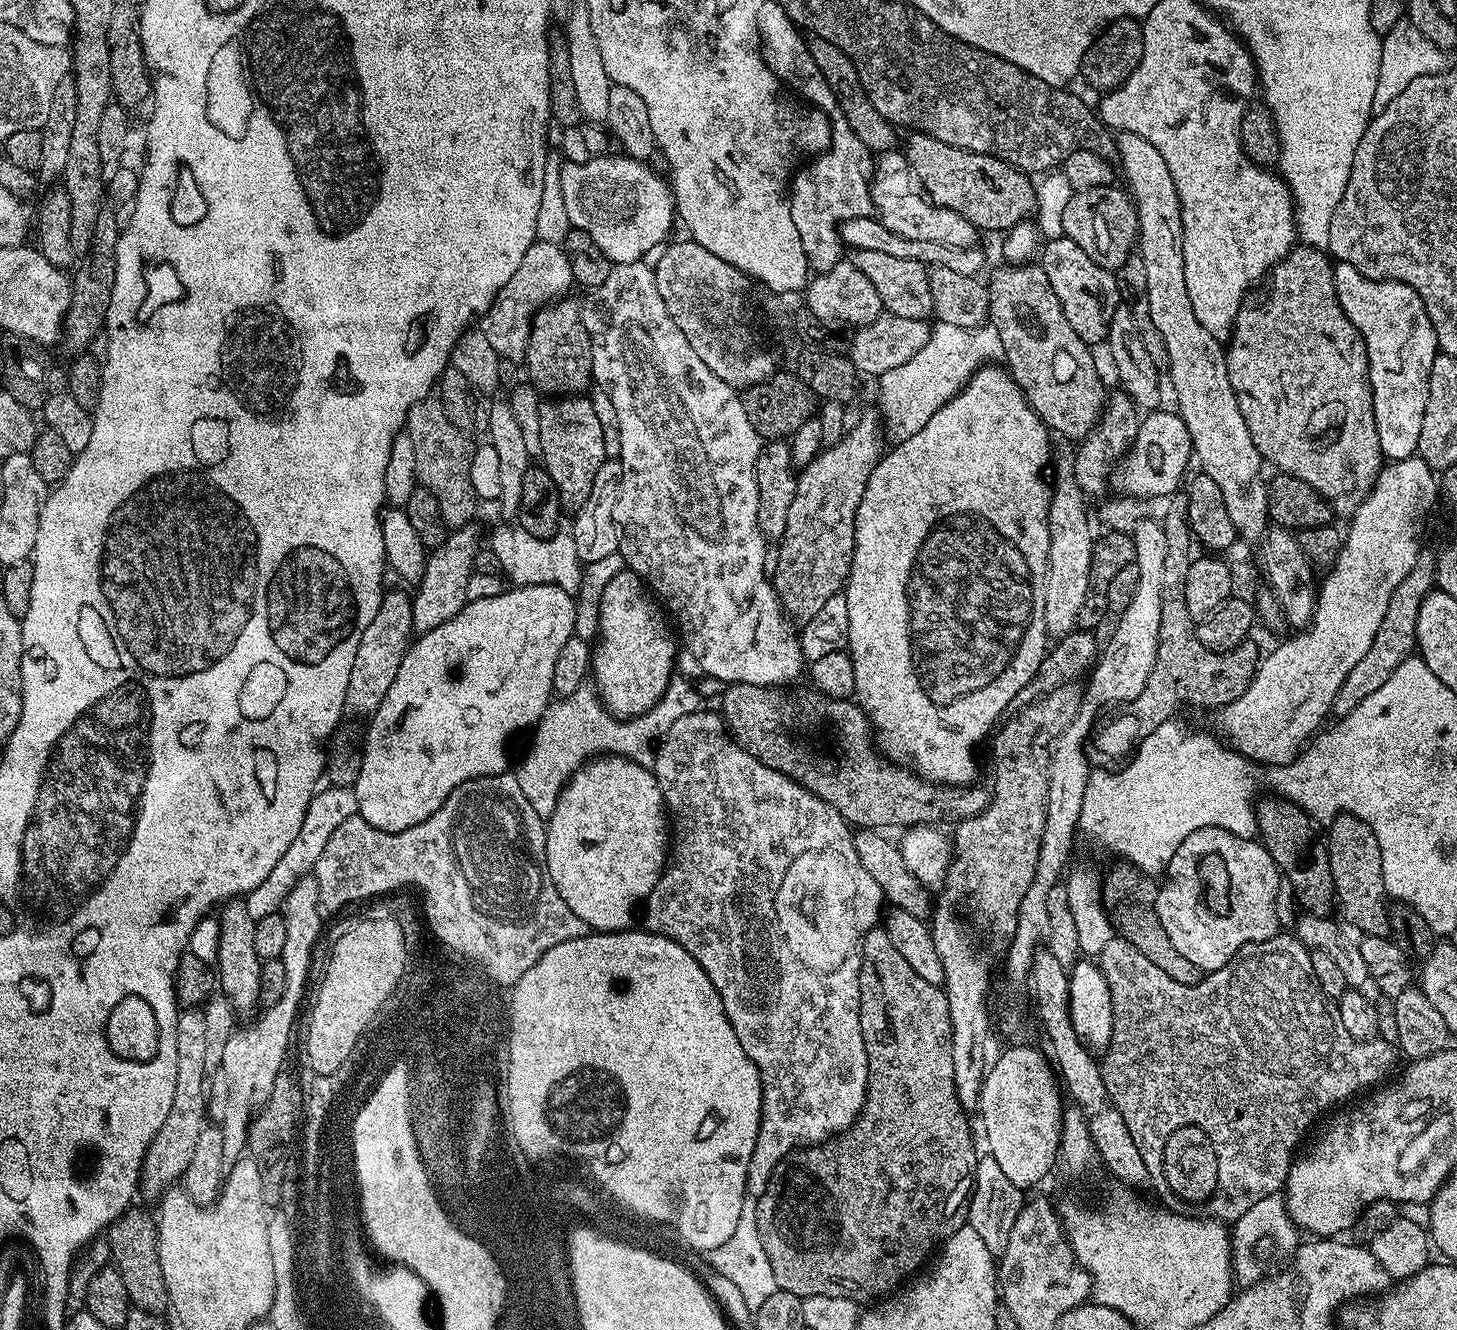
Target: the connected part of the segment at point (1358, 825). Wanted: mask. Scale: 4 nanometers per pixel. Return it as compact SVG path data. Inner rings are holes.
M1347 814L1337 816L1327 828L1326 851L1330 875L1334 878L1338 912L1357 928L1357 933L1366 936L1385 935L1386 904L1376 900L1376 888L1378 892L1378 882L1382 881L1382 854L1376 845L1374 830L1370 830L1362 818Z

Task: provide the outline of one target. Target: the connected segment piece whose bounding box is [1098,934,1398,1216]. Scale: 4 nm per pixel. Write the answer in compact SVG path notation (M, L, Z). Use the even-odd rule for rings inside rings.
M1278 934L1260 944L1247 944L1229 964L1222 966L1217 972L1207 973L1197 984L1174 982L1170 974L1158 970L1158 966L1154 966L1154 962L1150 962L1150 958L1146 958L1146 954L1138 950L1138 946L1130 946L1130 942L1119 938L1108 942L1098 955L1098 967L1106 978L1106 986L1110 986L1113 1008L1112 1037L1103 1053L1104 1060L1102 1058L1106 1090L1110 1090L1110 1098L1122 1114L1126 1130L1130 1130L1130 1138L1134 1138L1138 1154L1142 1154L1142 1162L1146 1162L1146 1170L1156 1172L1156 1156L1160 1156L1160 1128L1176 1128L1176 1124L1184 1124L1184 1120L1196 1120L1196 1124L1204 1124L1204 1128L1212 1132L1212 1140L1216 1140L1216 1152L1220 1152L1220 1184L1224 1184L1224 1208L1236 1208L1236 1200L1240 1200L1240 1216L1246 1214L1246 1210L1250 1210L1254 1202L1262 1202L1262 1198L1277 1195L1285 1187L1288 1169L1291 1168L1294 1153L1297 1151L1295 1148L1299 1146L1304 1131L1327 1108L1335 1109L1351 1101L1351 1096L1359 1088L1368 1090L1379 1085L1385 1079L1383 1076L1391 1070L1396 1056L1398 1057L1397 1049L1383 1038L1355 1040L1348 1033L1340 1020L1339 1011L1333 1005L1332 1008L1328 1005L1331 1004L1329 997L1324 995L1314 978L1312 952L1301 940L1297 940L1295 935L1284 935Z

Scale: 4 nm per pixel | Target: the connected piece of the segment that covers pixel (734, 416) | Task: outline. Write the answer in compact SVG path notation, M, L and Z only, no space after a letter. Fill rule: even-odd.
M635 260L629 264L617 264L610 270L610 278L606 278L606 282L602 282L602 286L591 289L587 293L588 297L583 297L580 317L586 326L586 334L590 334L590 342L592 343L592 378L599 387L606 390L606 394L610 394L610 402L614 402L614 411L618 413L618 430L622 434L622 446L620 447L620 455L618 463L620 466L620 486L616 494L614 502L614 518L616 526L620 529L620 551L619 555L624 556L627 571L638 574L641 580L648 585L649 589L658 597L659 603L670 613L671 619L677 620L680 623L680 632L678 628L678 636L682 641L683 647L690 654L694 654L694 658L698 658L698 666L702 666L704 676L710 678L713 676L716 680L724 680L725 685L729 684L753 684L762 688L776 688L784 686L780 684L792 684L800 676L806 668L806 661L803 652L800 649L800 638L797 629L794 627L793 621L786 618L786 613L783 606L780 604L780 599L776 597L776 591L772 588L772 582L769 576L763 570L763 559L766 553L766 537L762 534L762 530L758 526L758 478L756 477L756 463L758 462L758 454L762 447L762 438L754 430L754 426L750 426L750 422L746 418L746 410L740 401L741 393L737 389L731 388L726 382L722 382L722 378L718 378L718 374L714 374L714 370L710 370L710 366L706 366L706 362L702 362L702 358L698 358L698 354L694 354L694 346L690 346L690 342L686 342L686 334L682 334L682 330L678 330L678 326L674 326L674 318L670 318L670 310L666 310L666 302L662 302L662 294L658 294L658 286L656 285L656 274L651 267L647 268L647 263Z

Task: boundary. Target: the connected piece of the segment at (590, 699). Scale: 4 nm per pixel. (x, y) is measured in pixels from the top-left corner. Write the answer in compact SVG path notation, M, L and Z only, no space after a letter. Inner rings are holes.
M679 674L673 675L668 689L662 698L650 710L641 716L617 718L605 708L600 700L600 693L591 683L585 682L574 694L553 699L542 718L531 733L532 745L514 775L518 778L518 786L522 789L526 802L534 806L534 814L545 818L554 814L554 806L571 776L584 767L589 758L600 758L605 754L625 756L645 766L654 760L654 749L664 735L678 722L678 718L686 718L686 714L701 711L700 692L691 679Z

